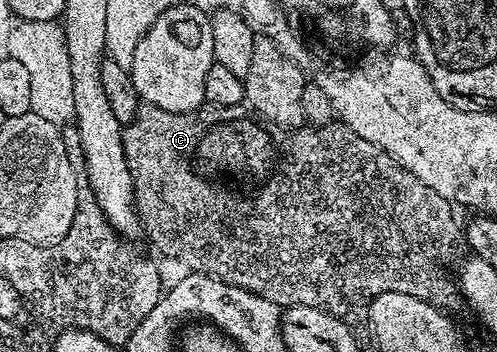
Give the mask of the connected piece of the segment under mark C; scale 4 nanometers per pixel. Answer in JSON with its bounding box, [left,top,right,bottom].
[122,103,464,317]

